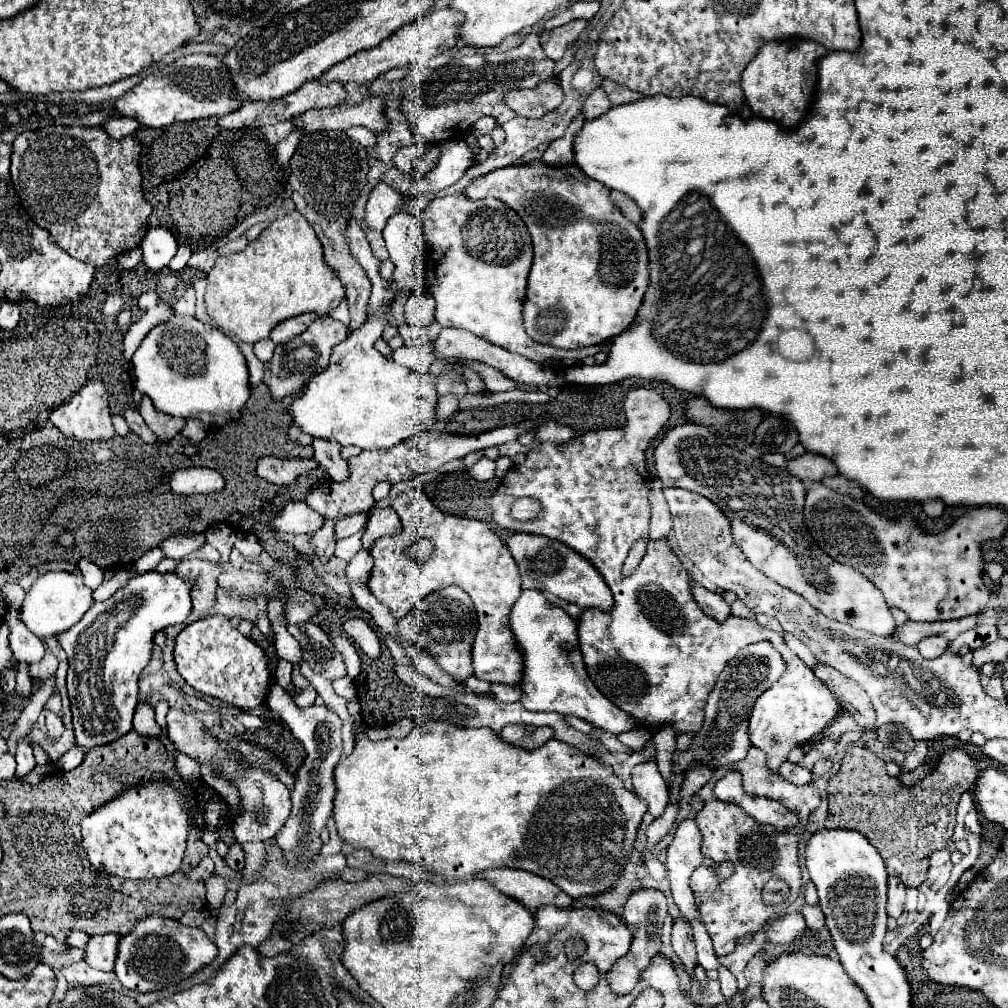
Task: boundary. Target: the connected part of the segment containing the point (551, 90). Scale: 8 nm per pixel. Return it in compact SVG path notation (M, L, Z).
M546 81L536 85L534 89L520 89L506 93L506 103L520 117L542 117L562 103L564 91L558 81Z

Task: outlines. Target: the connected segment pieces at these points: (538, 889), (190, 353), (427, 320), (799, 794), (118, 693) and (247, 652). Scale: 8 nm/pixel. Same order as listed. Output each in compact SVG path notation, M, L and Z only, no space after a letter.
M492 867L476 875L492 883L500 893L506 897L516 899L518 903L526 905L526 909L534 911L542 905L556 905L556 907L570 907L572 897L558 889L552 881L542 879L528 871L518 871L512 867Z
M172 315L166 323L160 323L150 329L150 333L144 337L132 357L132 375L135 389L152 399L156 411L182 419L198 417L206 425L228 423L238 415L238 411L250 397L248 367L238 345L216 327L188 315Z
M412 293L404 307L404 317L410 325L428 327L434 321L434 299L428 293Z
M750 747L748 757L746 757L744 761L734 763L734 765L730 765L730 767L718 767L718 769L714 771L714 777L706 783L706 787L700 789L698 795L714 795L714 785L716 785L716 781L722 779L728 771L738 771L738 773L742 775L744 787L758 787L758 795L768 797L768 799L776 799L776 801L782 803L786 809L790 809L792 813L796 813L796 815L800 817L800 823L806 823L810 811L820 805L820 793L818 793L818 789L816 789L812 783L792 785L792 783L784 781L776 771L770 771L770 769L768 769L768 765L766 765L766 755L764 755L764 751L760 751L758 747Z
M148 571L130 579L130 583L124 589L120 589L112 599L104 603L94 603L90 611L74 627L62 631L62 635L56 635L58 643L68 655L68 661L82 661L82 679L68 679L68 697L74 715L74 735L80 747L92 749L108 745L132 731L132 715L138 705L138 675L150 661L154 633L166 629L168 625L186 623L186 619L190 617L190 609L190 583L176 577L174 573L160 575Z
M208 615L186 625L174 639L174 661L178 673L192 689L228 705L254 709L262 705L270 693L270 659L260 645L244 637L224 615Z

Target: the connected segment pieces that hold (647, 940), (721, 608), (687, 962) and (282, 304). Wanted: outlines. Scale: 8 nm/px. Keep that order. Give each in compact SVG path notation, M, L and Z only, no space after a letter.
M638 889L636 893L632 893L624 905L624 911L622 911L622 919L624 923L628 925L628 929L632 931L634 935L634 941L632 941L632 949L626 957L622 957L620 961L616 961L610 969L610 973L606 975L610 987L616 991L616 993L630 993L630 989L636 987L638 983L638 977L642 973L642 969L652 961L652 957L660 951L660 927L666 919L666 913L668 907L666 907L666 897L664 893L656 891L656 889Z
M692 581L692 587L694 587L694 599L696 599L696 603L700 605L700 609L708 617L714 617L716 621L724 621L724 619L730 617L730 605L722 599L720 593L706 591L702 585L698 585L694 581Z
M678 919L674 923L674 929L672 929L672 947L676 951L676 955L680 957L684 969L694 975L694 967L698 965L696 961L696 947L694 947L694 939L690 935L690 927L686 927L684 919Z
M298 211L276 219L244 251L218 257L206 281L204 299L208 315L224 329L232 329L238 339L252 345L266 339L272 327L284 319L302 313L328 315L344 297L340 279L324 263L322 245L314 229Z

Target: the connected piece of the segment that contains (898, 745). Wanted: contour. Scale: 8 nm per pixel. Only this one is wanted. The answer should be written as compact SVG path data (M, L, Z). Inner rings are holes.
M886 723L886 725L878 727L876 735L886 747L892 747L892 749L898 749L898 751L904 751L904 753L914 749L912 735L900 723Z

